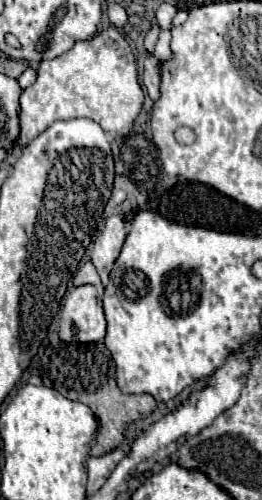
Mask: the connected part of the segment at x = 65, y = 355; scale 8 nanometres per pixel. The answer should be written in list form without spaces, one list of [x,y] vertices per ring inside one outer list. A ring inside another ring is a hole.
[[[59,343],[49,347],[41,357],[41,379],[43,385],[57,389],[63,397],[71,401],[85,403],[99,419],[97,441],[89,455],[99,457],[125,443],[127,425],[135,419],[147,417],[155,409],[155,399],[151,395],[125,395],[119,391],[115,381],[115,363],[103,343]]]

